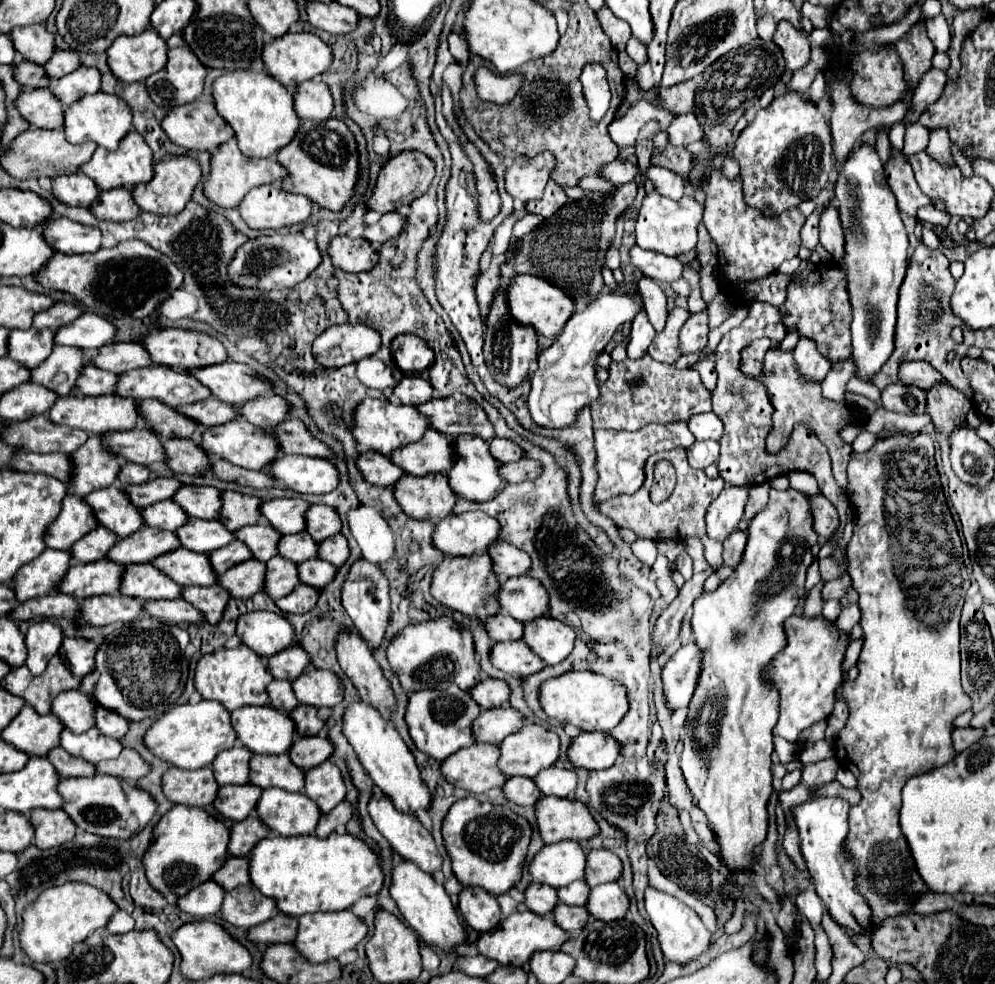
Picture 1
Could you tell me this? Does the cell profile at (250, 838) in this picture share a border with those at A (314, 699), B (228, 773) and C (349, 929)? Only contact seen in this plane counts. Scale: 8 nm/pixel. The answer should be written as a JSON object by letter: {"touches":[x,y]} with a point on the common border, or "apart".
{"A":"apart","B":"apart","C":"apart"}

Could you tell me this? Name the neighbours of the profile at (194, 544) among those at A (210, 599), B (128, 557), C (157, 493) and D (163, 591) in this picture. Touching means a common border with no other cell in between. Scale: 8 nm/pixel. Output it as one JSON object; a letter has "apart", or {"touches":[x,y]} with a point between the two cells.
{"A":"apart","B":{"touches":[179,538]},"C":"apart","D":"apart"}

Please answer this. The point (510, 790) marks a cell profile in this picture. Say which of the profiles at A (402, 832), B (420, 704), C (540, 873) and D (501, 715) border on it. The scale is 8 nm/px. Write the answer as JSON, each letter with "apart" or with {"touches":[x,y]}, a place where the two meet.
{"A":"apart","B":"apart","C":"apart","D":"apart"}

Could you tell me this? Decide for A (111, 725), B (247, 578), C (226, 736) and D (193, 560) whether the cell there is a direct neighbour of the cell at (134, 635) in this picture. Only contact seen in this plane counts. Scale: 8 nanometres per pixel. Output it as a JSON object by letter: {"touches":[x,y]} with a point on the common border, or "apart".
{"A":{"touches":[113,711]},"B":"apart","C":{"touches":[165,712]},"D":"apart"}

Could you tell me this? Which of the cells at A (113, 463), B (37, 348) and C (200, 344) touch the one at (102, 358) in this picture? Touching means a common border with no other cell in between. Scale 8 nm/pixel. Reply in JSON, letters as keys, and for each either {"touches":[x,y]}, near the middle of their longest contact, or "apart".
{"A":"apart","B":"apart","C":{"touches":[147,350]}}

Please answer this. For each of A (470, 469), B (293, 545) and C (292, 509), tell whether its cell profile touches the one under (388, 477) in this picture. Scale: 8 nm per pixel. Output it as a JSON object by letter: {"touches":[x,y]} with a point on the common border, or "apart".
{"A":"apart","B":"apart","C":"apart"}

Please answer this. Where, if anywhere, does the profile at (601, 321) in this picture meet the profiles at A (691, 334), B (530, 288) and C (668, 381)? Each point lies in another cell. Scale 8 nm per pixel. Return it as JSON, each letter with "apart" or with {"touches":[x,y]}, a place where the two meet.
{"A":"apart","B":{"touches":[564,325]},"C":{"touches":[596,397]}}

